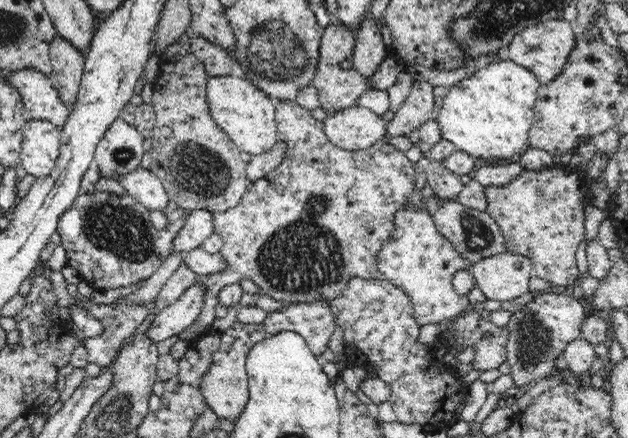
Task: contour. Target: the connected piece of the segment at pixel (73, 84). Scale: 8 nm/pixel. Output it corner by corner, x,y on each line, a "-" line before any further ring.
58,35
50,43
49,56
53,67
49,77
62,102
72,109
85,70
85,56

